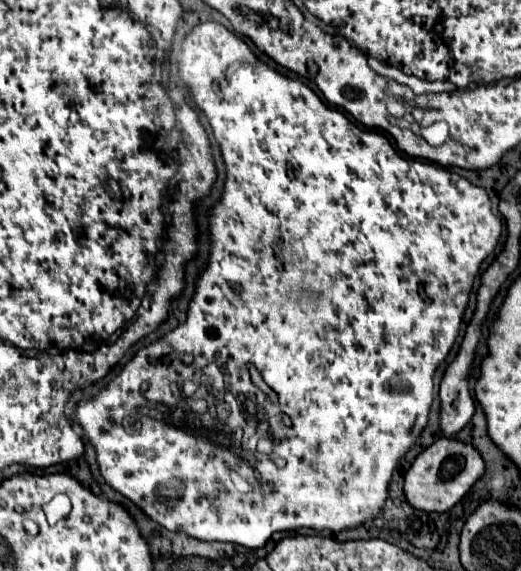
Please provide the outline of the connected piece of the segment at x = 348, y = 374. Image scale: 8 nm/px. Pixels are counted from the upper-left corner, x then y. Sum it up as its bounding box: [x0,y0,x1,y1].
[73,22,501,548]

